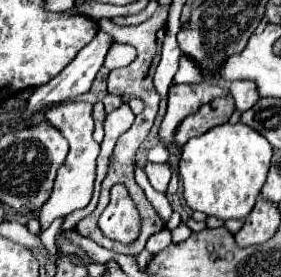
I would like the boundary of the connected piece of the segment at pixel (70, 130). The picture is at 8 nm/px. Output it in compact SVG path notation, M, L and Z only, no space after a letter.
M63 102L57 108L51 108L45 112L45 118L51 126L55 126L69 142L71 150L63 162L63 166L57 172L55 178L55 186L51 192L51 198L47 200L47 204L41 208L39 214L39 222L45 228L49 228L49 224L55 218L63 218L75 210L85 208L91 202L91 194L93 194L93 182L95 182L95 160L99 156L99 144L93 140L93 118L91 118L91 108L93 104L89 102Z

